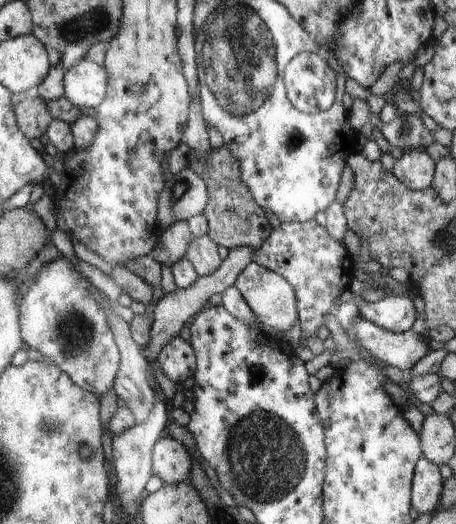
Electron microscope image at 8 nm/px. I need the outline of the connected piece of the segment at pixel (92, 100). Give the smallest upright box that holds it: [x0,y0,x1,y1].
[64,59,107,113]

